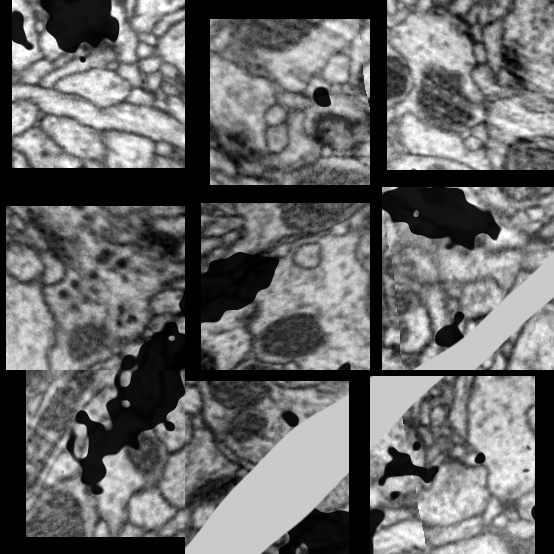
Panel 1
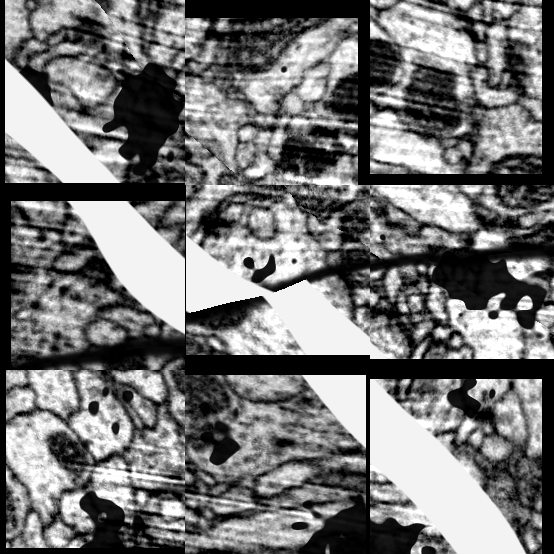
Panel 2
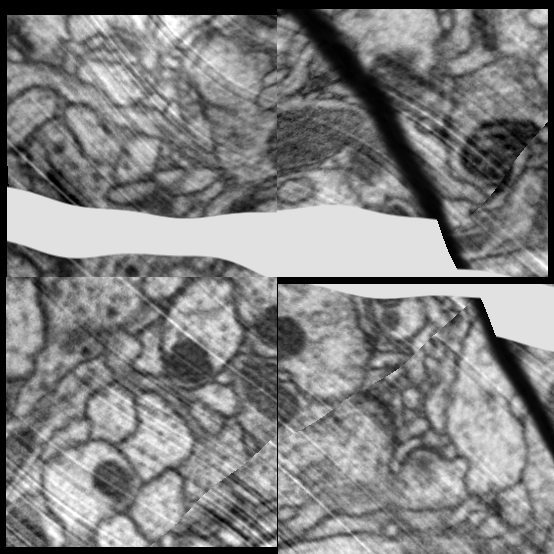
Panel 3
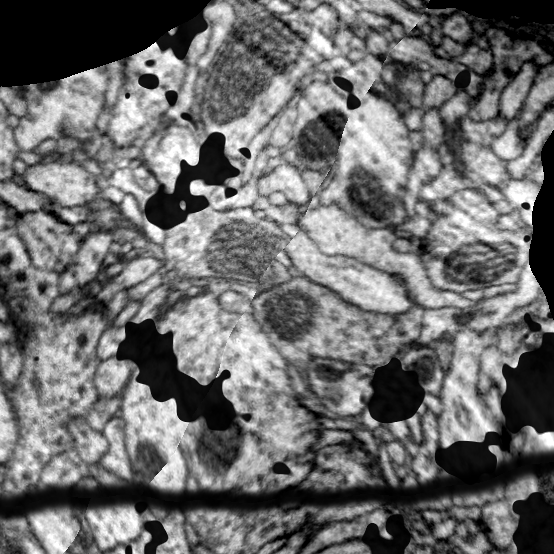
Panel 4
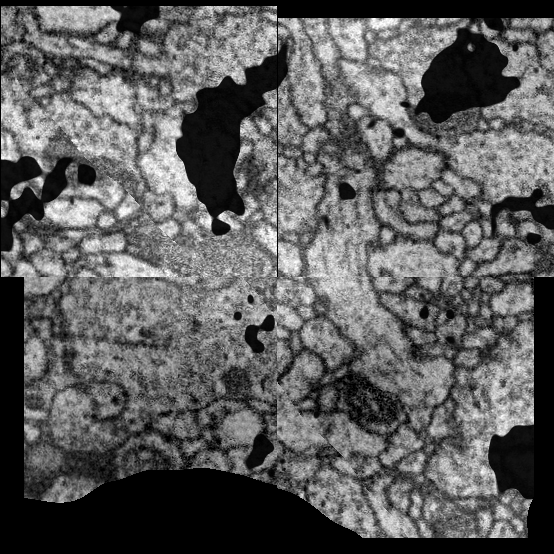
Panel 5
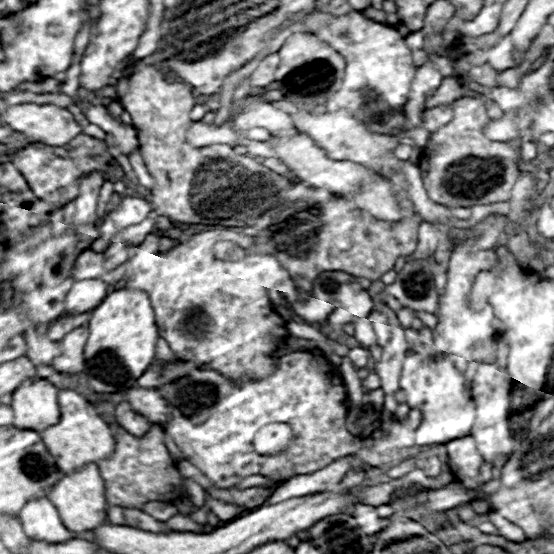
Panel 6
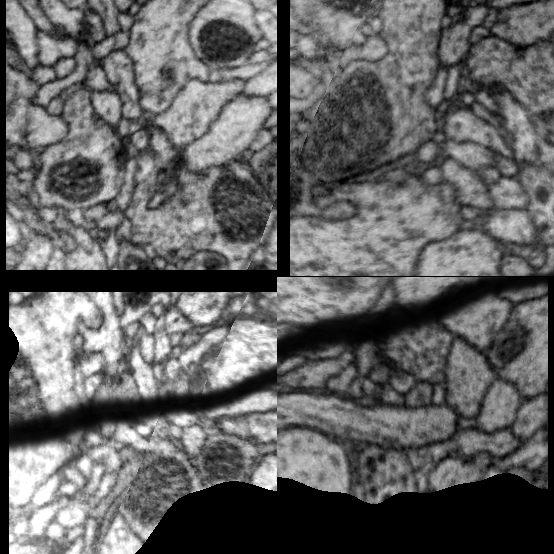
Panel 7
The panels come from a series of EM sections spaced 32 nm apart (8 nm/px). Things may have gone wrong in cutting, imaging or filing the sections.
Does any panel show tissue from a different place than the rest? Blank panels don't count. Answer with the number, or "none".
5

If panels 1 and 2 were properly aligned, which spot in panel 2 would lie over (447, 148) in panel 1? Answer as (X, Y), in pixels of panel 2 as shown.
(422, 160)

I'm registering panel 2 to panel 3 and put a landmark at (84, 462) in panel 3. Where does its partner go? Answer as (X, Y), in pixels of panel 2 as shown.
(36, 429)

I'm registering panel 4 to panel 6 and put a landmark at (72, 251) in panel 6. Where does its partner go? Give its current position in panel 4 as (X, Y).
(92, 332)

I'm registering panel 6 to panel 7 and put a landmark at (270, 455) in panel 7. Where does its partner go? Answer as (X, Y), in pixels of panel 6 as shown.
(304, 540)

